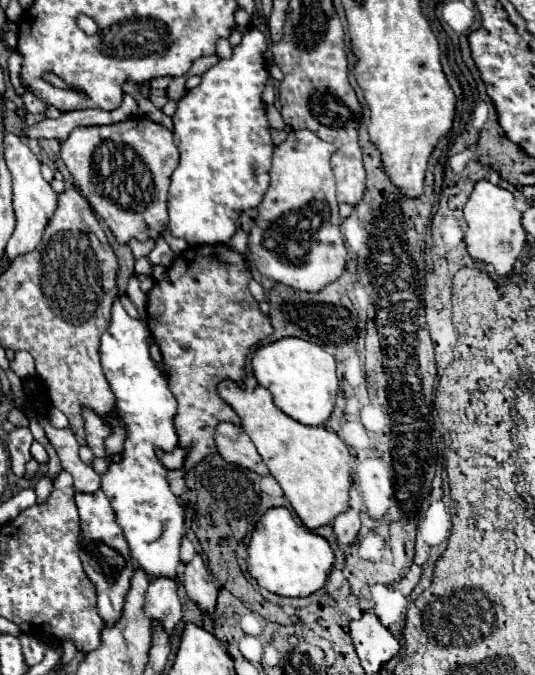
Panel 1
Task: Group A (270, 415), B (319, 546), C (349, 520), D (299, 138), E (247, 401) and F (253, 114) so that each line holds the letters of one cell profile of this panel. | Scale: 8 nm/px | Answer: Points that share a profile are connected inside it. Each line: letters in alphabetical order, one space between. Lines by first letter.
A E
B
C
D
F

